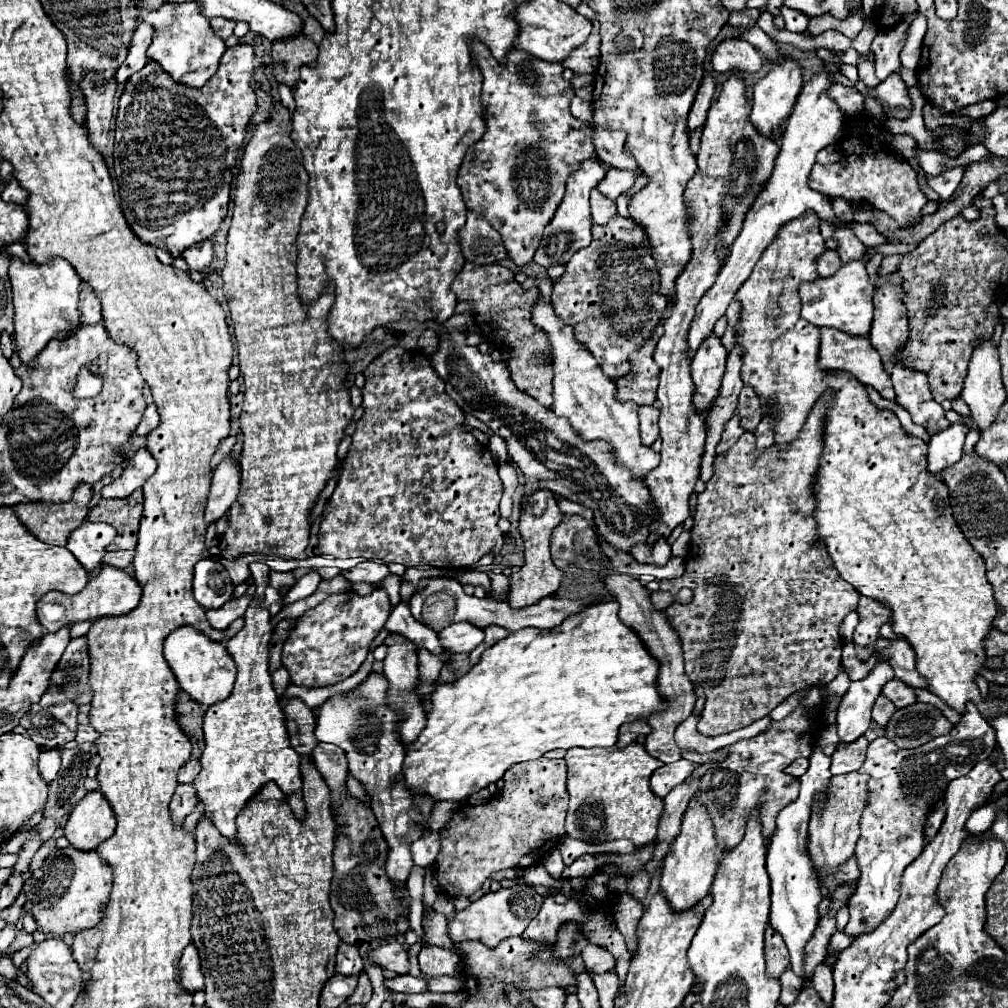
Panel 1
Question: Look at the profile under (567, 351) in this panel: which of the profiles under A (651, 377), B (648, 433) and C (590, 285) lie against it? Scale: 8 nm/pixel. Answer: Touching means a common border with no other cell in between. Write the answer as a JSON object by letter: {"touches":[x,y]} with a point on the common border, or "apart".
{"A":{"touches":[622,401]},"B":{"touches":[638,430]},"C":{"touches":[579,342]}}

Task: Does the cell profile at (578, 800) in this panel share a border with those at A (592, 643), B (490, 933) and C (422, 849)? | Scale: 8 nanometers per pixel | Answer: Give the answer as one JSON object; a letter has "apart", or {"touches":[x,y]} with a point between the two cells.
{"A":{"touches":[591,747]},"B":"apart","C":"apart"}

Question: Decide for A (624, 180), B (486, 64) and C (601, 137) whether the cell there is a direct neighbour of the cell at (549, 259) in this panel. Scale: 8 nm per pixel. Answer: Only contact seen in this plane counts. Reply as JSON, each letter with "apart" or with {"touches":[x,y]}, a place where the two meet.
{"A":{"touches":[604,177]},"B":{"touches":[558,205]},"C":{"touches":[601,161]}}

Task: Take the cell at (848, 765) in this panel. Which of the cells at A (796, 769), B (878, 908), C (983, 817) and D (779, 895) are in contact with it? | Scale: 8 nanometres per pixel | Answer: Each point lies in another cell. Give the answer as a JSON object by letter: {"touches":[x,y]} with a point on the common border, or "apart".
{"A":"apart","B":{"touches":[865,755]},"C":"apart","D":{"touches":[830,766]}}

